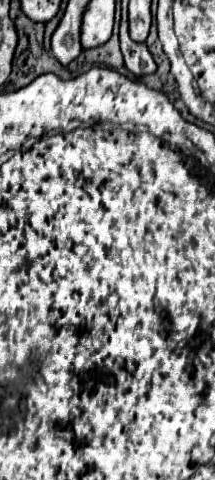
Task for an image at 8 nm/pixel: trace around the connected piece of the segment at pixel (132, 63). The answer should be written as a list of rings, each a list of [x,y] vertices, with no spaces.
[[[122,22],[120,26],[120,48],[122,48],[122,54],[124,54],[124,62],[126,62],[126,68],[136,74],[136,76],[150,76],[158,70],[156,62],[154,62],[154,56],[150,54],[148,46],[142,42],[134,42],[130,36],[128,36],[128,30],[126,30],[126,22]]]

